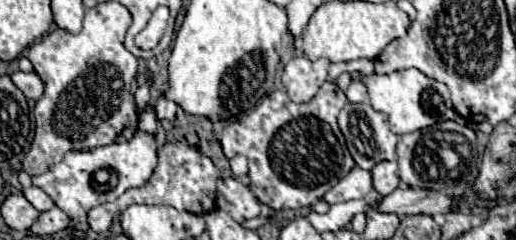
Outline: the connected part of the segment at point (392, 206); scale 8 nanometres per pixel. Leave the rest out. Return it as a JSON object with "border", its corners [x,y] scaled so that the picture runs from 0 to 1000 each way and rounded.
{"border":[[[767,783],[764,800],[736,825],[736,842],[725,858],[733,883],[756,883],[771,900],[791,892],[864,892],[876,875],[876,825],[857,817],[841,792],[802,792],[802,783]]]}

